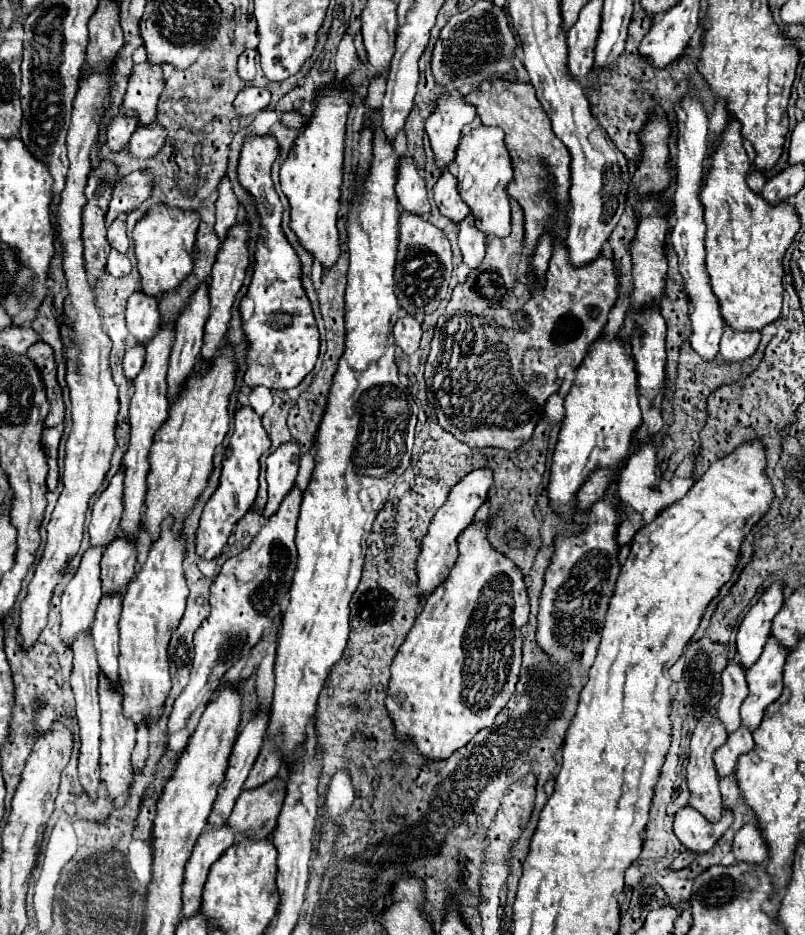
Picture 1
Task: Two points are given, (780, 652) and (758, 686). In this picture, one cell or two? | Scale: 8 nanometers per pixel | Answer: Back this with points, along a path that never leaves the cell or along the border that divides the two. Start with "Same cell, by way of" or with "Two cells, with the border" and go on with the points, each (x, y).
Same cell, by way of (769, 669)

